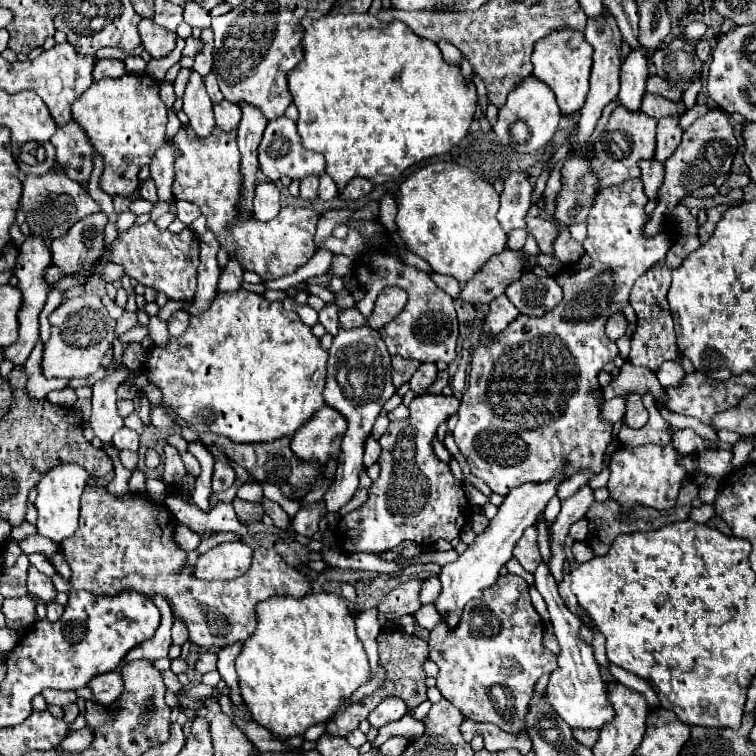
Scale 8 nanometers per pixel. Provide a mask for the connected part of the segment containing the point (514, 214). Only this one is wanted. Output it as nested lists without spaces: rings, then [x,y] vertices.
[[[512,173],[504,181],[498,221],[502,229],[506,229],[506,233],[510,233],[512,229],[525,229],[528,232],[526,213],[532,205],[530,195],[532,195],[532,187],[524,173]]]

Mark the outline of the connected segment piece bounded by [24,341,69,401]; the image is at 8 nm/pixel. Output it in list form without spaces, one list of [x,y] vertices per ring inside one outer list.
[[[38,341],[38,345],[34,347],[34,351],[30,353],[30,357],[28,357],[26,365],[24,365],[26,373],[28,373],[28,393],[36,401],[44,399],[50,391],[62,389],[62,387],[66,387],[69,383],[69,380],[66,378],[46,379],[46,377],[42,377],[42,371],[38,369],[40,359],[42,359],[42,343]]]

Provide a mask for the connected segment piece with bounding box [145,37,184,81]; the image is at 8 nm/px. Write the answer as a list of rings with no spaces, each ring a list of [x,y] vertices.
[[[178,37],[176,41],[176,46],[174,47],[173,51],[164,58],[152,58],[147,64],[145,73],[147,75],[150,75],[152,79],[156,79],[156,81],[161,81],[161,79],[164,78],[168,69],[170,69],[181,59],[182,49],[184,49],[184,39],[180,39],[180,37]]]

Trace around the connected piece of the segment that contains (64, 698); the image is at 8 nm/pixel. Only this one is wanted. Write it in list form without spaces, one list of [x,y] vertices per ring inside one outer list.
[[[46,689],[42,691],[44,699],[48,705],[60,705],[60,707],[66,707],[66,705],[72,705],[78,701],[78,695],[74,691],[54,691],[54,689]]]

